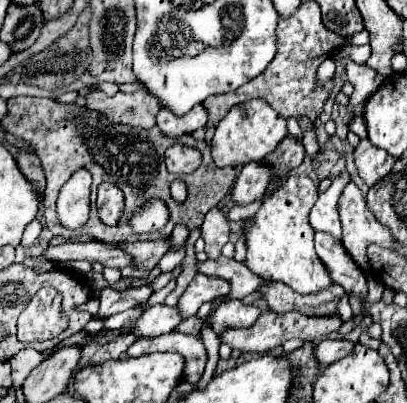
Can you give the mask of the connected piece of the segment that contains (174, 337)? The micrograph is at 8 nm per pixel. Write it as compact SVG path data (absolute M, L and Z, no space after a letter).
M168 332L160 338L138 338L126 354L130 358L136 358L152 352L178 352L180 356L184 356L184 380L190 384L200 382L208 356L198 336Z

